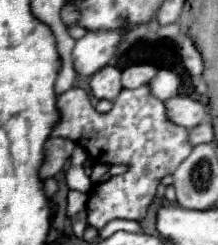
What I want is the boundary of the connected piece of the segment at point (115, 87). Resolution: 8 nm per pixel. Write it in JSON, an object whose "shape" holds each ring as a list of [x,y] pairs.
{"shape":[[[105,66],[91,76],[91,92],[95,98],[115,100],[121,92],[121,72],[115,66]]]}

